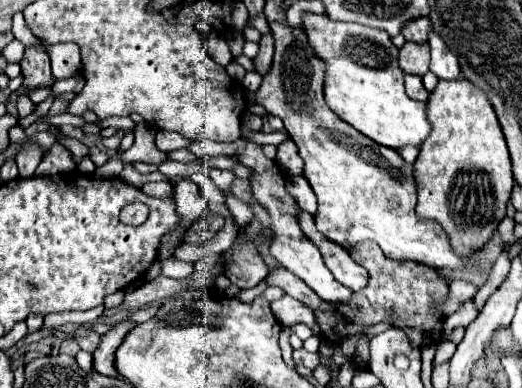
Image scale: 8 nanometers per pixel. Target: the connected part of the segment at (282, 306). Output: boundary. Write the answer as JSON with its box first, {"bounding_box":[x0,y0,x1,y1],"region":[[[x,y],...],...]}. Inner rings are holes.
{"bounding_box":[271,294,319,336],"region":[[[285,294],[281,300],[271,302],[271,310],[273,310],[275,318],[277,318],[283,326],[293,326],[295,322],[303,322],[303,324],[307,324],[307,326],[313,330],[315,336],[319,334],[319,326],[315,324],[313,310],[307,308],[305,304],[297,302],[295,298],[291,298],[291,296]]]}

